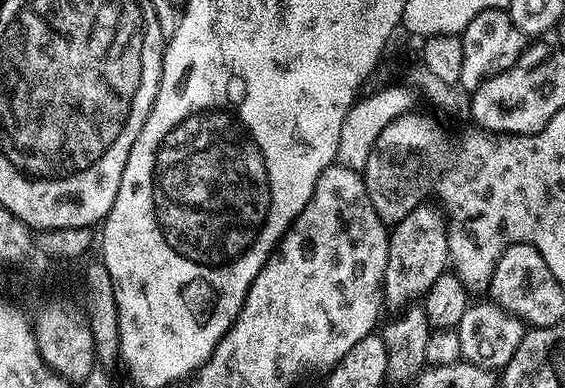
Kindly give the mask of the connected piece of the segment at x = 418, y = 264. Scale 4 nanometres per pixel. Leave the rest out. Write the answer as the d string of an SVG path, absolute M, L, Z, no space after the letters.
M417 210L406 214L400 221L394 225L388 234L388 253L386 254L386 274L384 275L384 298L383 307L392 311L392 314L399 314L406 308L413 307L417 302L423 301L424 296L438 282L440 276L445 275L449 267L448 258L448 233L446 231L445 221L441 213L424 212Z

